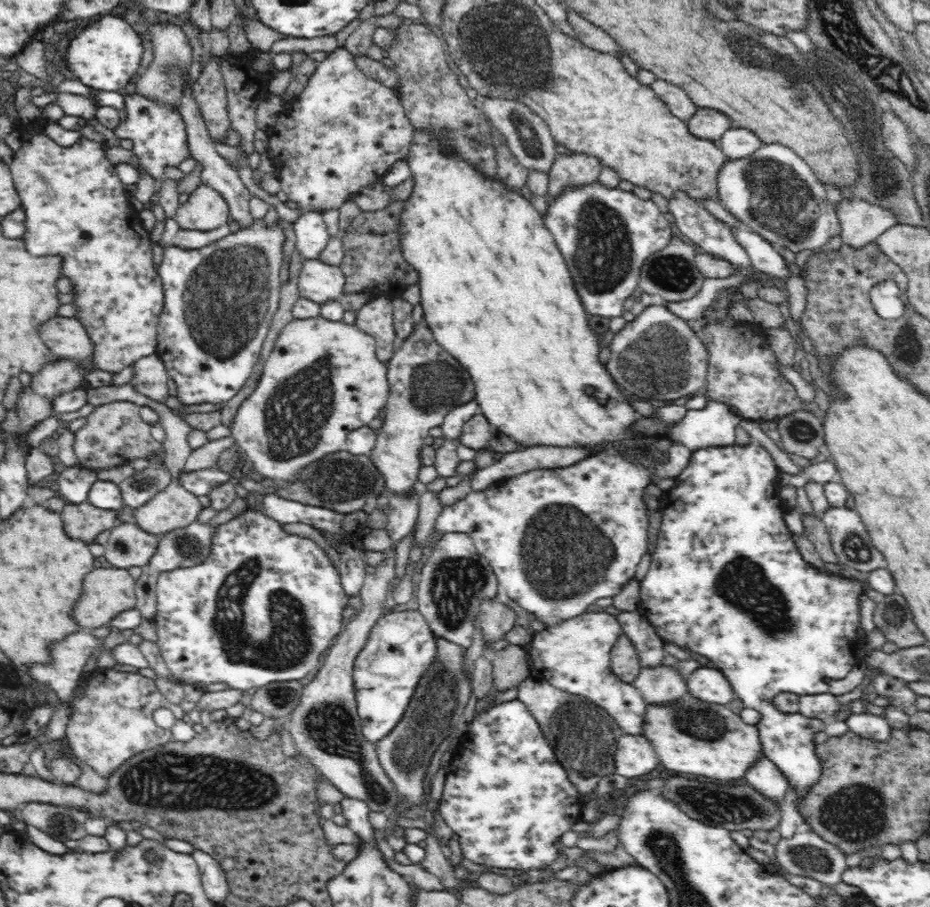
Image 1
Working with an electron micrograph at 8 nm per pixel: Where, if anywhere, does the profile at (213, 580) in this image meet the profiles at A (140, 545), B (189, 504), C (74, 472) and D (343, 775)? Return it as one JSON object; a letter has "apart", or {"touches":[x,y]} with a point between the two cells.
{"A":"apart","B":"apart","C":"apart","D":{"touches":[330,645]}}

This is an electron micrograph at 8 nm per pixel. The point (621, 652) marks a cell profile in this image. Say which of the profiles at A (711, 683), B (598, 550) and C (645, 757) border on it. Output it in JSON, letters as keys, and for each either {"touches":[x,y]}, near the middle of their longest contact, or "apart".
{"A":"apart","B":"apart","C":"apart"}

